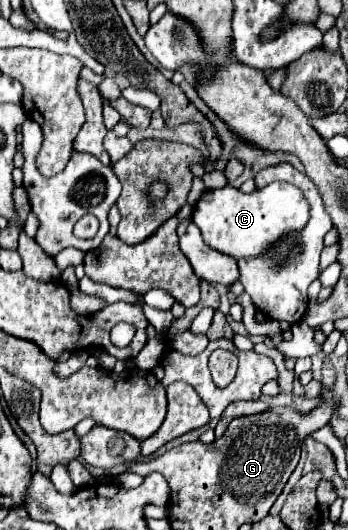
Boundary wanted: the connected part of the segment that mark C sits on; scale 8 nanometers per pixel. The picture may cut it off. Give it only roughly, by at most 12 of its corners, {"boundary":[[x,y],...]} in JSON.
{"boundary":[[272,182],[202,194],[192,222],[236,260],[298,234],[310,204]]}

